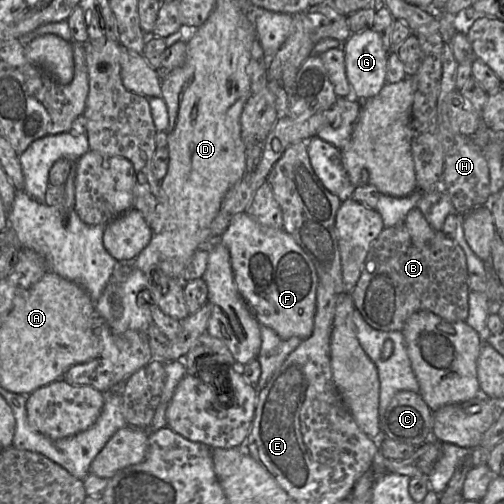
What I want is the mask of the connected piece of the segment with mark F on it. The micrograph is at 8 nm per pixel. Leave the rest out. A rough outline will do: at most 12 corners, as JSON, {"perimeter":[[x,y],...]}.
{"perimeter":[[245,212],[218,240],[281,339],[308,338],[319,280],[284,229]]}

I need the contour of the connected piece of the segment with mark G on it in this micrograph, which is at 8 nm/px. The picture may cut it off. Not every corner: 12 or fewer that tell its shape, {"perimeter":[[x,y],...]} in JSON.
{"perimeter":[[373,28],[341,47],[352,96],[387,83],[389,52]]}

